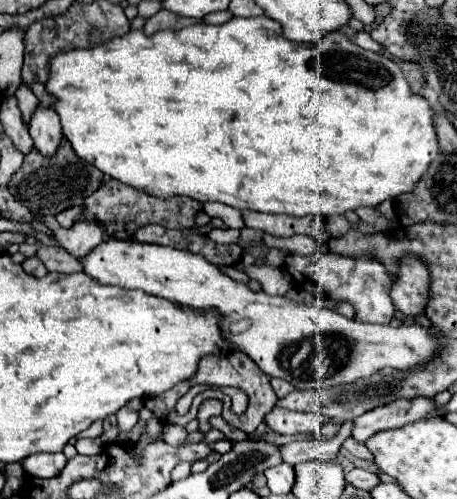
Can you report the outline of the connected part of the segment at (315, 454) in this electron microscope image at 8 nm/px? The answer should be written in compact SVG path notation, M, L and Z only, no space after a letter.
M345 420L339 434L325 442L325 440L299 440L299 442L289 442L287 446L283 446L283 458L289 464L301 464L301 462L309 462L309 460L323 460L323 462L331 462L337 458L339 448L343 444L345 438L351 436L353 430L353 422L355 420Z

